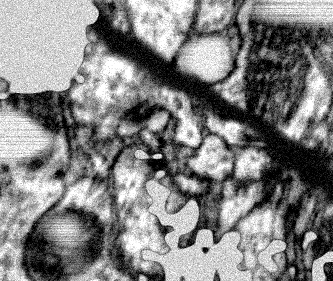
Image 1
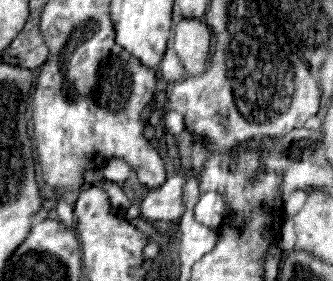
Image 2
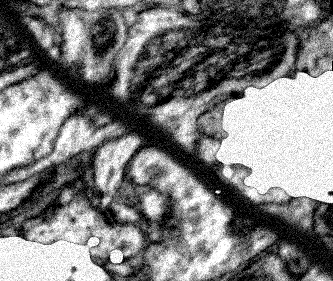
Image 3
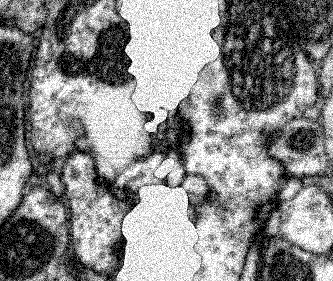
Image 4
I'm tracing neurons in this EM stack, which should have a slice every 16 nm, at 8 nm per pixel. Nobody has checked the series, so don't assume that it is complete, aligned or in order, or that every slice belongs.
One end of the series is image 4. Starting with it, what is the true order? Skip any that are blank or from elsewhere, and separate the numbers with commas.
4, 3, 2, 1

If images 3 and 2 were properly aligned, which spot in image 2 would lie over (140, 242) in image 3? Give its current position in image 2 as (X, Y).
(88, 191)

